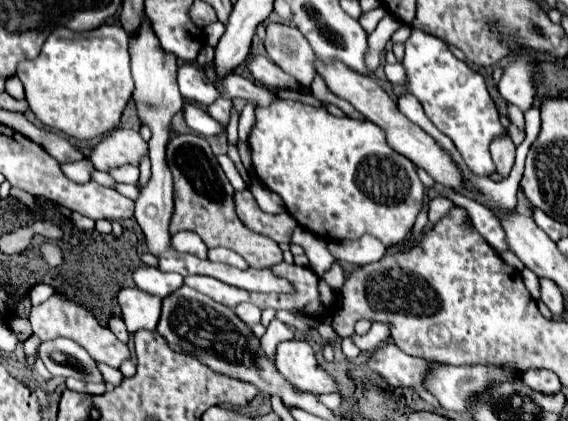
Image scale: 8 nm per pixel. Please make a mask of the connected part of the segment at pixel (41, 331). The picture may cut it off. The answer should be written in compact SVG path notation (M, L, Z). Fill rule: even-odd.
M55 292L49 300L45 300L43 304L39 306L32 306L29 316L29 321L32 326L33 333L35 333L42 342L47 340L53 340L63 336L63 338L69 338L69 340L75 340L77 344L81 344L89 354L91 358L95 358L97 362L103 362L103 364L109 364L109 366L115 366L119 368L119 364L130 358L131 352L127 344L123 344L109 328L101 326L97 322L97 318L81 304L69 300L65 294L61 292Z

